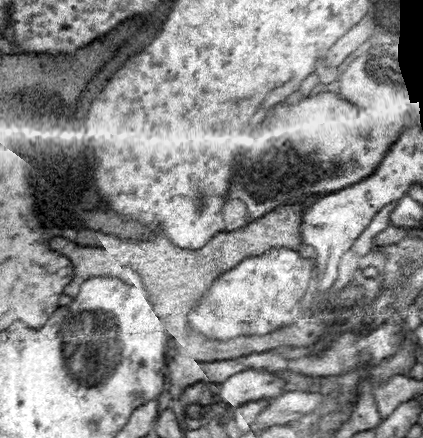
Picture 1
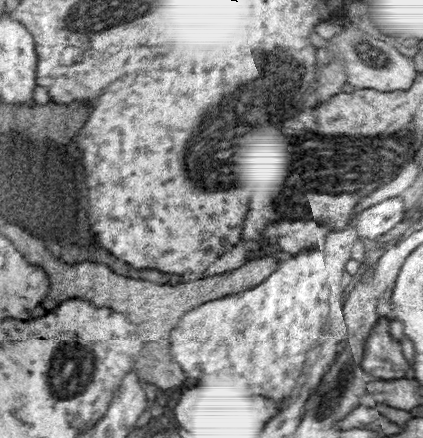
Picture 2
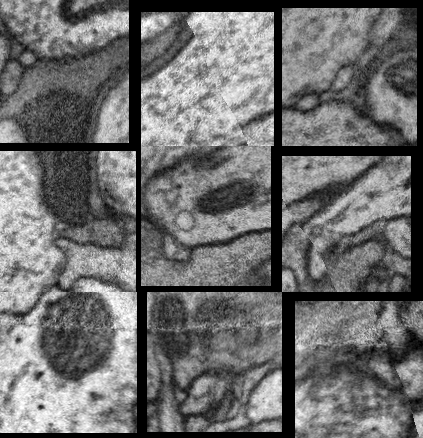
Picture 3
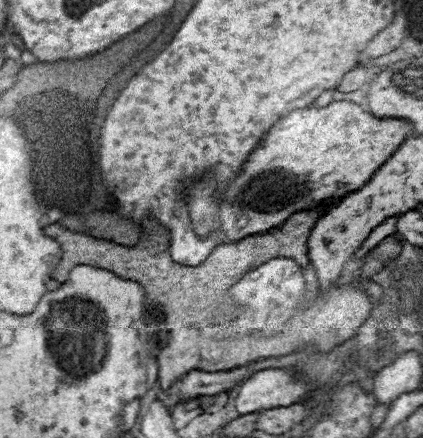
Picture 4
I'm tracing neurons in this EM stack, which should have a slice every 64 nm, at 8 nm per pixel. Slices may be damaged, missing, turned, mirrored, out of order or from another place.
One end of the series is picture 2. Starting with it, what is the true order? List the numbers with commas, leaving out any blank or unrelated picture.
2, 1, 4, 3

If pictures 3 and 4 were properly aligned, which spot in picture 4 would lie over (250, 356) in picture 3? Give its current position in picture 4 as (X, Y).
(241, 352)

